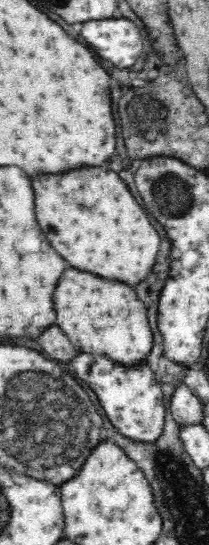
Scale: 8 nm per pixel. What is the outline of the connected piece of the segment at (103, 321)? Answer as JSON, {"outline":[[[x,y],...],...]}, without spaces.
{"outline":[[[69,266],[55,292],[57,326],[79,348],[81,354],[105,356],[123,367],[147,363],[153,350],[154,337],[145,303],[137,300],[135,290],[121,281],[79,272]]]}

